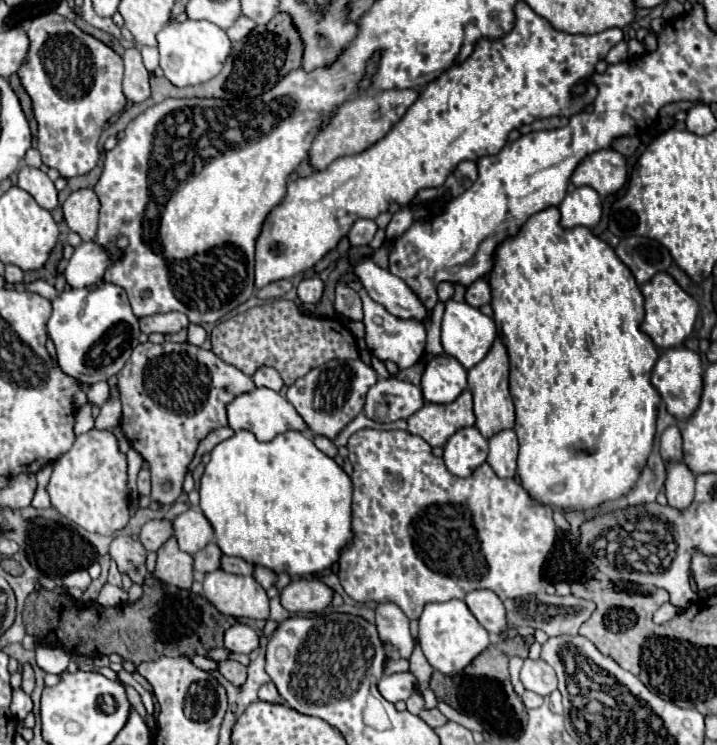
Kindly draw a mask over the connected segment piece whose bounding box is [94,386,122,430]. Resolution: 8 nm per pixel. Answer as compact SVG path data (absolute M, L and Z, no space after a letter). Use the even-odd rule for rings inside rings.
M117 386L110 388L110 399L100 408L94 427L99 430L112 429L119 425L122 407Z

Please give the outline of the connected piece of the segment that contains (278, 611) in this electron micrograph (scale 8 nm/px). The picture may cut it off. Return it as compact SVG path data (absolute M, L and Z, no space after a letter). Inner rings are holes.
M275 597L275 599L270 600L270 615L269 618L274 621L285 621L285 619L289 619L291 617L291 613L287 611L283 611L283 607L281 607L281 603L279 603L279 597Z

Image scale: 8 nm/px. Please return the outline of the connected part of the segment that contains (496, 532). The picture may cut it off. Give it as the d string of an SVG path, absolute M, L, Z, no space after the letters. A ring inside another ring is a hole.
M363 429L351 435L349 443L349 461L353 465L353 513L351 513L351 523L353 523L353 539L341 549L339 553L339 571L337 577L345 589L345 593L359 601L375 601L375 603L385 603L391 601L403 609L403 613L409 619L417 619L427 603L435 601L451 601L451 599L463 599L469 591L475 589L491 589L497 593L499 599L517 599L525 595L533 595L541 591L545 579L543 579L543 565L547 561L549 551L553 549L555 543L555 523L553 523L553 507L537 503L515 479L499 479L493 469L483 463L479 469L475 469L469 477L459 479L451 475L443 463L441 457L435 457L431 453L431 447L417 435L411 435L409 431L377 431L377 429Z

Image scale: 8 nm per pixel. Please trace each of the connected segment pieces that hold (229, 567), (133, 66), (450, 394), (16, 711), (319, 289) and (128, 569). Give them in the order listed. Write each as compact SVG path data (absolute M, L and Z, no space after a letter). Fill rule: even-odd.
M223 557L221 561L221 569L227 571L227 573L239 573L239 575L253 575L253 569L255 565L239 559L239 557Z
M135 47L125 49L123 61L125 61L123 93L127 95L127 99L133 101L133 103L149 99L149 95L151 95L151 91L149 91L149 73L143 67L139 49L135 49Z
M449 355L433 357L421 377L421 391L427 403L451 403L465 387L467 371Z
M15 689L13 691L13 703L11 703L11 713L17 717L17 719L25 719L27 713L31 713L33 709L33 701L29 695L25 695L21 689Z
M315 275L315 277L309 277L309 279L303 279L297 287L297 295L303 303L319 303L321 301L321 295L323 295L323 281Z
M117 535L111 543L109 553L115 559L121 573L129 573L135 583L143 583L143 577L147 573L145 569L147 551L143 549L143 545L137 539L129 535Z

